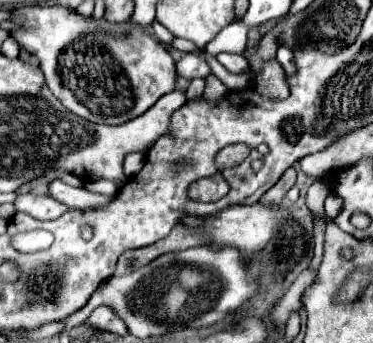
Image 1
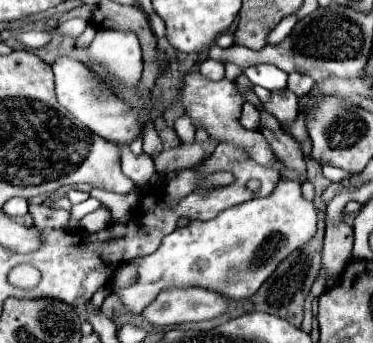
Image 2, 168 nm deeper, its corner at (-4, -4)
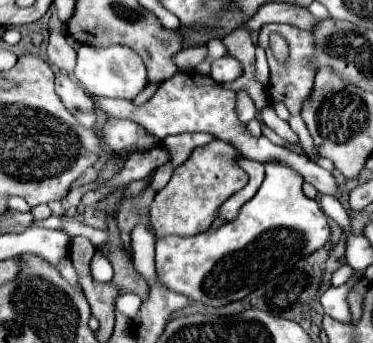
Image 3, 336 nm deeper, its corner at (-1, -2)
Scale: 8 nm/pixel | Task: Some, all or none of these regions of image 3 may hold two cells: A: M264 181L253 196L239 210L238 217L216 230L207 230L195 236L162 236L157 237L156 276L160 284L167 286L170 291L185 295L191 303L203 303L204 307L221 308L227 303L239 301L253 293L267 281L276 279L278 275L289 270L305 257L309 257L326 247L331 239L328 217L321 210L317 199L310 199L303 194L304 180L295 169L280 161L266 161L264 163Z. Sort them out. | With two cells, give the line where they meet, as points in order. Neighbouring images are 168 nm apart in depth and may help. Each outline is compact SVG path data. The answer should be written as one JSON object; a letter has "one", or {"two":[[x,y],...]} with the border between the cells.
{"A":"one"}

